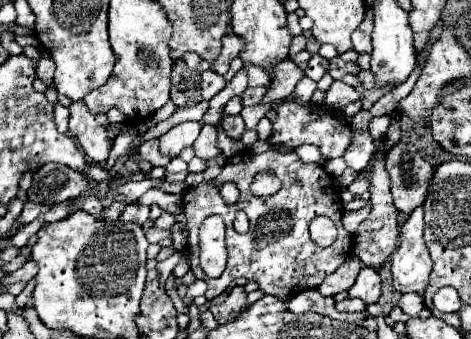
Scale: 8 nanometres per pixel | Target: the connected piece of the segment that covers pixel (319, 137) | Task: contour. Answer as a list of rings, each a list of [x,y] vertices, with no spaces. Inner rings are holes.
[[[275,101],[272,109],[277,111],[277,121],[273,123],[273,133],[267,139],[273,145],[285,145],[289,149],[295,149],[303,143],[313,143],[321,149],[323,159],[319,165],[323,165],[329,159],[341,157],[349,145],[349,123],[343,119],[341,111],[331,111],[327,105],[297,105],[293,101]]]

